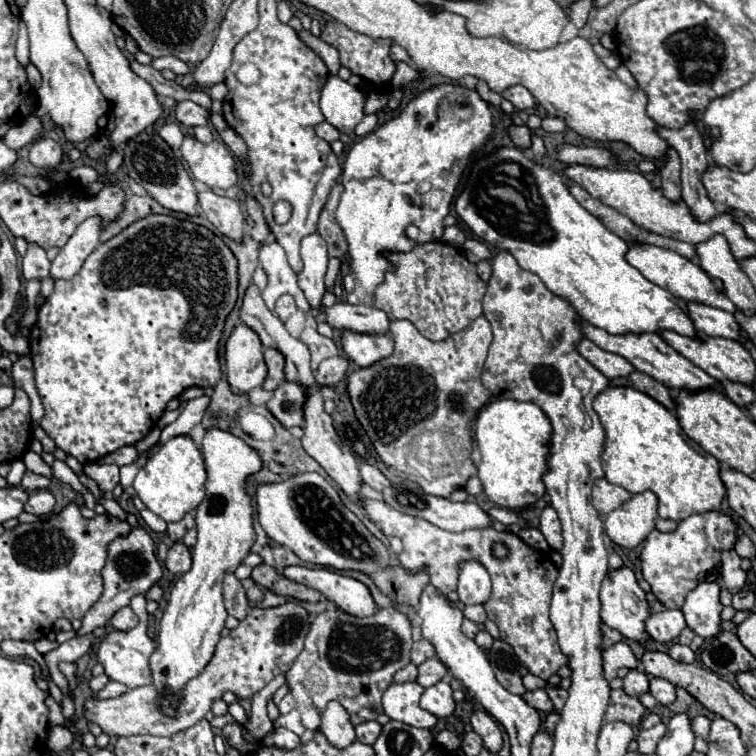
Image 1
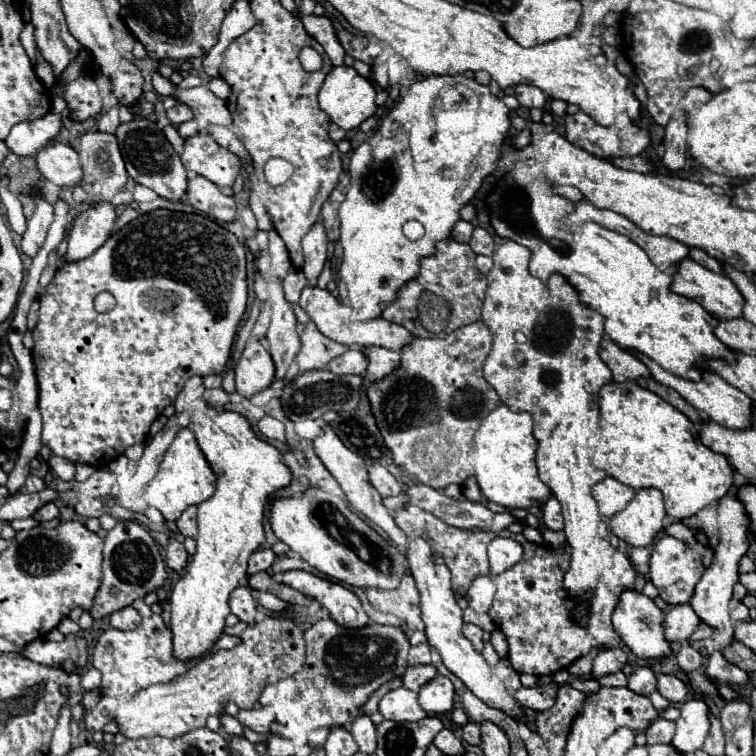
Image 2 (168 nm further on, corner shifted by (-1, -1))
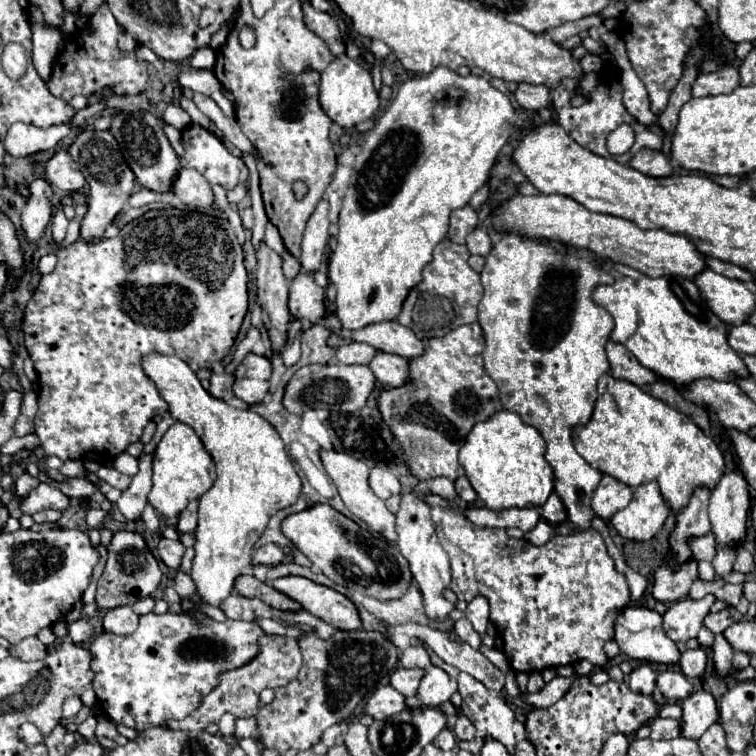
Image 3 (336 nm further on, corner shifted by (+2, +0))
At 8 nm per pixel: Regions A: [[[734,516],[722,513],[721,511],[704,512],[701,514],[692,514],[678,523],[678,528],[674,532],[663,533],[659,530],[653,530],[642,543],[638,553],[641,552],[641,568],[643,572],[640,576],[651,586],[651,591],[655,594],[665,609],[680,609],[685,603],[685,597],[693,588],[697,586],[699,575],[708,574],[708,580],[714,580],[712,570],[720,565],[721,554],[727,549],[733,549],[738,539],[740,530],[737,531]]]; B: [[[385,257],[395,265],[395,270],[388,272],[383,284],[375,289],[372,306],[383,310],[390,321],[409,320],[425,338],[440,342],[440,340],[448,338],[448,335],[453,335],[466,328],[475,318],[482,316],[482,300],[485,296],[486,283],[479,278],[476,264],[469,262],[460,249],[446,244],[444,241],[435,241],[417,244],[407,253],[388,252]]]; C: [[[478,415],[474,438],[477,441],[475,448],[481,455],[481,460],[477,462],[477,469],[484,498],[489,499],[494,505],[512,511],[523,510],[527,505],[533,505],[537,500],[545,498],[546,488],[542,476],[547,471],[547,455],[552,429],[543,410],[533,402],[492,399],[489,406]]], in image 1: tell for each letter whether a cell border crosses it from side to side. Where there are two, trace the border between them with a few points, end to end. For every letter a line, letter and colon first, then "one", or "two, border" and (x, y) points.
A: one
B: one
C: one

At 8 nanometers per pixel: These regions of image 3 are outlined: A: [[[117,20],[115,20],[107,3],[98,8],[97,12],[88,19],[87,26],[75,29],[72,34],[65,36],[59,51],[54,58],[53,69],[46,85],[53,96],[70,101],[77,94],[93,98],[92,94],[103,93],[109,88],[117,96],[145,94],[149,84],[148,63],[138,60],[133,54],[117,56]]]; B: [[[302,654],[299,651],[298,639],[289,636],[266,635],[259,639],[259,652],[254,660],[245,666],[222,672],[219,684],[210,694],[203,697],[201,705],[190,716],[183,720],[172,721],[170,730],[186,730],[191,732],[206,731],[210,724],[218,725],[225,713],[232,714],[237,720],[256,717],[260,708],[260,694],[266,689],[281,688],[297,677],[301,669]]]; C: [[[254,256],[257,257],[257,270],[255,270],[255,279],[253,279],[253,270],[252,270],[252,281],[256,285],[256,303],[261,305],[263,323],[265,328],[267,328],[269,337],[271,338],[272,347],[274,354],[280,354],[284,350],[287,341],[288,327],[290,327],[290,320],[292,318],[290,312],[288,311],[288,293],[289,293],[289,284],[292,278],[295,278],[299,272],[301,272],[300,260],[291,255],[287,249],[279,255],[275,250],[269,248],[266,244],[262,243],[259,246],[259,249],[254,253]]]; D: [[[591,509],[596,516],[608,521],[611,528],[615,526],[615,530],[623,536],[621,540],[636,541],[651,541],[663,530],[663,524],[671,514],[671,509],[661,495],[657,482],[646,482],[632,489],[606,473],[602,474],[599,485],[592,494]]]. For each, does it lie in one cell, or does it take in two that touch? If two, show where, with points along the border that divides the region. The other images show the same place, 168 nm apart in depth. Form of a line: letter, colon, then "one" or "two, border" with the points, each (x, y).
A: one
B: one
C: two, border (280, 255), (282, 273), (290, 280)
D: two, border (632, 489), (632, 495), (628, 503), (617, 511), (609, 521)

